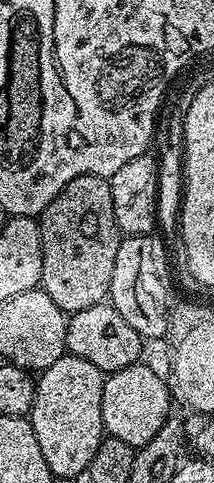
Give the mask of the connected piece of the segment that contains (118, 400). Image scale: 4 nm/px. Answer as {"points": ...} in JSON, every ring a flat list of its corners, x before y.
{"points":[[144,361,131,363,126,369,111,372,105,378,102,389,102,421,105,432,113,439,126,441,126,445,130,445,133,449,145,447,147,443,154,441,158,429,162,429,162,425,170,417,171,411,168,410,174,407,174,400,165,376,161,372,159,375,154,368,147,367,146,363]]}

